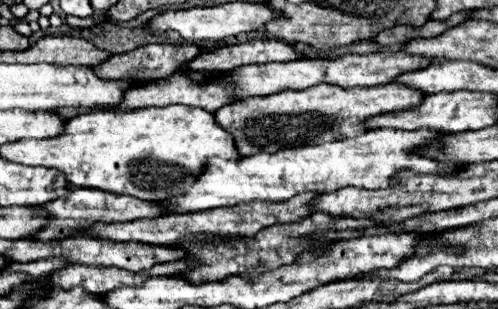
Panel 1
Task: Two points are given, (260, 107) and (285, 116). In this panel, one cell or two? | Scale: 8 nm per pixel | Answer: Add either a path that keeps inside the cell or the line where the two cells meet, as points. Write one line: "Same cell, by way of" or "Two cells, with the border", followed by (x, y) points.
Same cell, by way of (268, 122)

